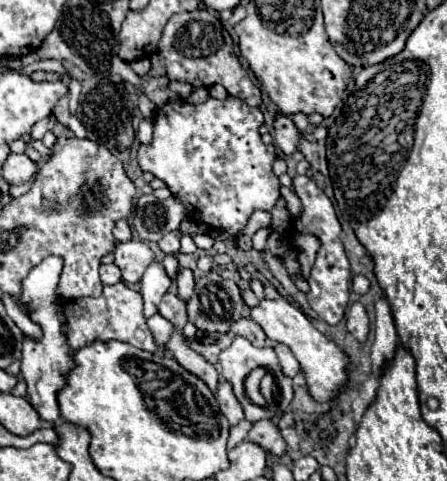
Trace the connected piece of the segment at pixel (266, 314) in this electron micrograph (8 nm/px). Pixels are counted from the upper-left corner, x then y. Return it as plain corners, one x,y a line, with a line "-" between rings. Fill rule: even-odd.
263,298
255,308
249,310
249,318
255,320
271,340
281,342
281,344
291,348
291,352
295,354
295,358
301,364
301,370
305,372
309,394
315,400
325,402
337,390
341,390
341,386
347,380
345,354
335,346
333,340
329,340
325,334
321,334
317,328
313,328
313,324
307,320
307,316
299,308
289,304
285,298
275,298
275,300

